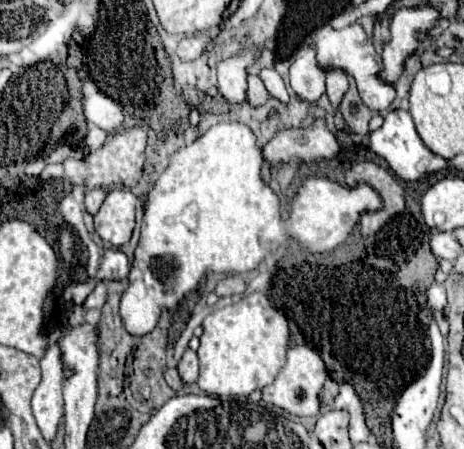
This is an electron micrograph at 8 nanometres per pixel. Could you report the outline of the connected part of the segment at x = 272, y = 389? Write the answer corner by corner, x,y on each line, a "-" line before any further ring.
291,346
287,350
285,366
279,370
273,384
269,384
261,390
261,398
267,404
273,404
273,406
279,406
279,408
287,410
289,414
315,416
319,412
317,396
319,396
319,390
321,390
325,380
327,380
327,368
325,368
321,356
309,346

